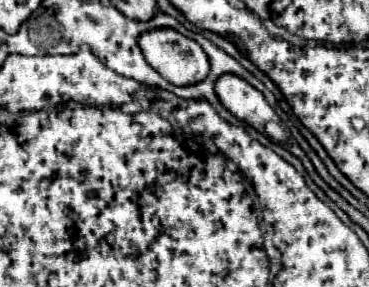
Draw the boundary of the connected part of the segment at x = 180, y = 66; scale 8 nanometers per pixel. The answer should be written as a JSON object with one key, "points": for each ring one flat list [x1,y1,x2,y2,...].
{"points":[[151,30,151,32,145,32,141,38,139,38,139,46,145,54,145,60,171,84,175,86,193,86,193,84,199,84,207,78,209,74,209,58,207,54,203,52,203,48,191,40,191,38,185,38,183,34,175,32,175,30]]}

